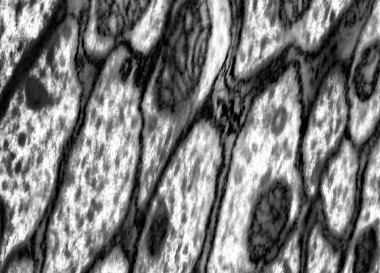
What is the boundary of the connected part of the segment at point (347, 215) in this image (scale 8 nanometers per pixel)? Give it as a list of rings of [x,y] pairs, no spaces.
[[[345,136],[341,140],[337,152],[327,160],[327,166],[321,172],[321,182],[319,182],[319,198],[323,202],[325,224],[327,224],[327,232],[333,238],[341,238],[355,216],[355,210],[357,210],[357,172],[359,172],[359,148],[355,148],[353,142]]]

